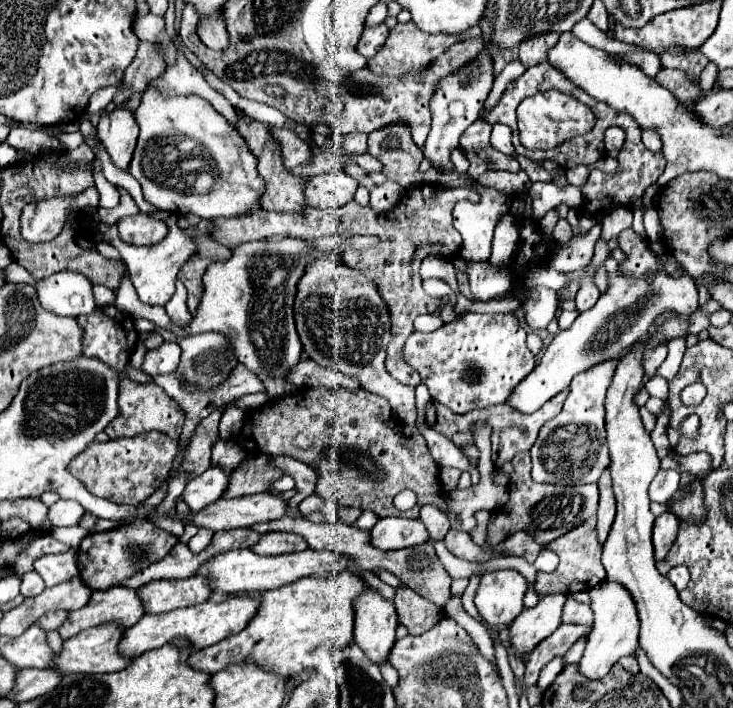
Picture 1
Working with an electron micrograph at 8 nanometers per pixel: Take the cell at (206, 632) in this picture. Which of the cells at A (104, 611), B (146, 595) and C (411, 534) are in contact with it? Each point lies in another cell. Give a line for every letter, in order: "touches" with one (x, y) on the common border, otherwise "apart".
A: touches (134, 623)
B: touches (176, 609)
C: apart

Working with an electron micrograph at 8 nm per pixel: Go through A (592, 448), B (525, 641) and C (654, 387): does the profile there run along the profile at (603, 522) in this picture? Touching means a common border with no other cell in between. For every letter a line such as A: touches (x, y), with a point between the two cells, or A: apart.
A: touches (601, 475)
B: apart
C: apart

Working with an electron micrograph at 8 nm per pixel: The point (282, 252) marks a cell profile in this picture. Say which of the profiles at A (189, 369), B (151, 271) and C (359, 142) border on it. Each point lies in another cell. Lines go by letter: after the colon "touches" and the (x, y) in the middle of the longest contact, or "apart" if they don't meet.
A: touches (217, 333)
B: touches (137, 294)
C: apart

